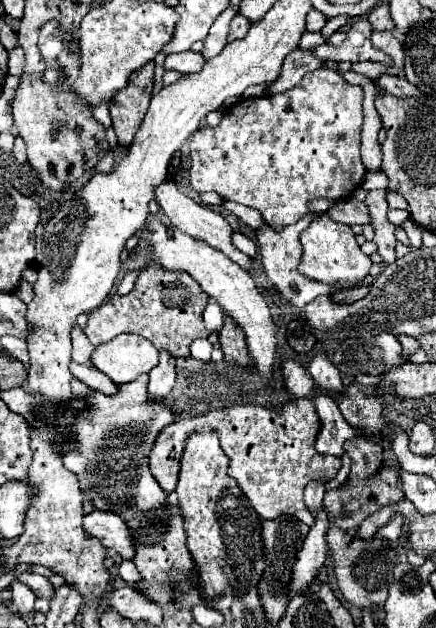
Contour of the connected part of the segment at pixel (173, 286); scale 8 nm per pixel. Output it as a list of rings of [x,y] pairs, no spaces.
[[[148,265],[140,271],[134,289],[124,297],[110,297],[102,307],[88,315],[88,339],[94,347],[114,339],[120,333],[134,333],[156,345],[158,351],[168,351],[172,357],[188,357],[194,339],[206,339],[208,331],[202,323],[208,295],[184,271],[166,271]]]

